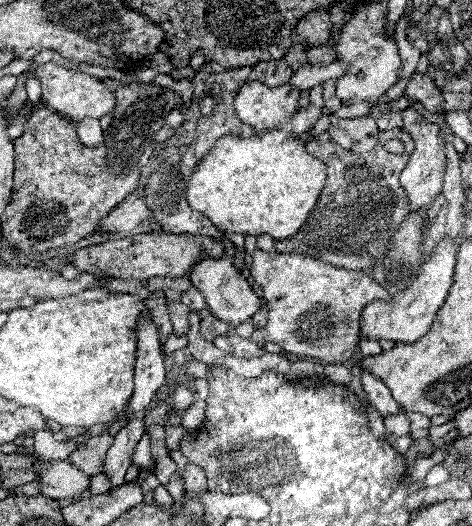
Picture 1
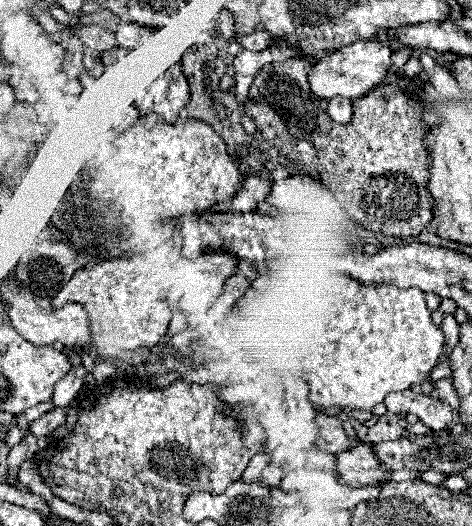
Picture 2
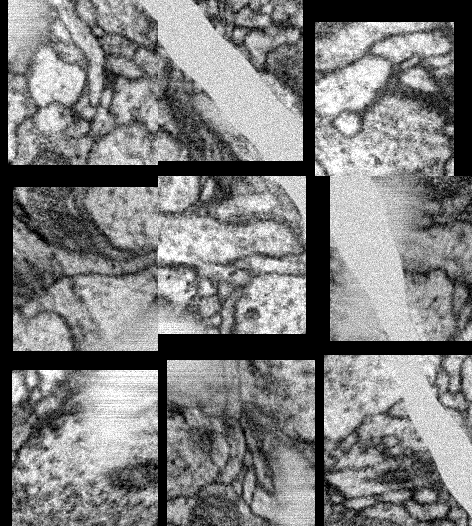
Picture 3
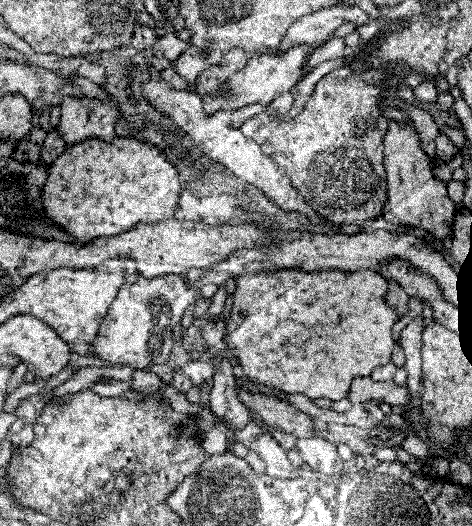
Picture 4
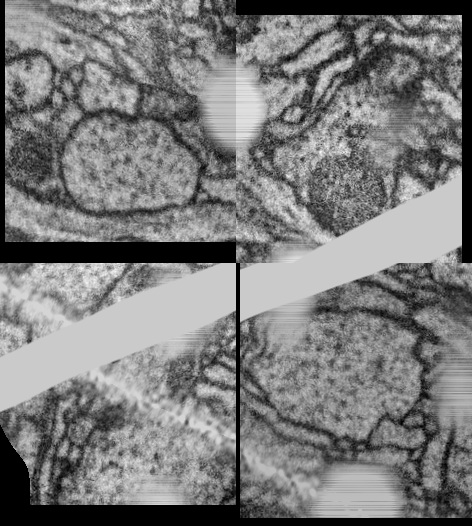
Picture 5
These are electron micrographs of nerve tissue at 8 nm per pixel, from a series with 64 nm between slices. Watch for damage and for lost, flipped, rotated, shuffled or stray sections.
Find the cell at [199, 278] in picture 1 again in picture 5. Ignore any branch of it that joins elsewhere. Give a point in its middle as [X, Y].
[165, 357]

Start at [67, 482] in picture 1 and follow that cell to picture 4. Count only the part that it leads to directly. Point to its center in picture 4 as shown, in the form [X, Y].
[323, 457]

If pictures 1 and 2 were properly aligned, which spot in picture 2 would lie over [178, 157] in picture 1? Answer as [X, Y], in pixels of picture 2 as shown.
[251, 134]

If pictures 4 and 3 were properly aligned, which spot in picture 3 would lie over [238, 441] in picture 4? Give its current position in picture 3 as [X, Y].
[235, 470]

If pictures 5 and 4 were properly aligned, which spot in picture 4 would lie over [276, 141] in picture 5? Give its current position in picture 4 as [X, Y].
[267, 129]

